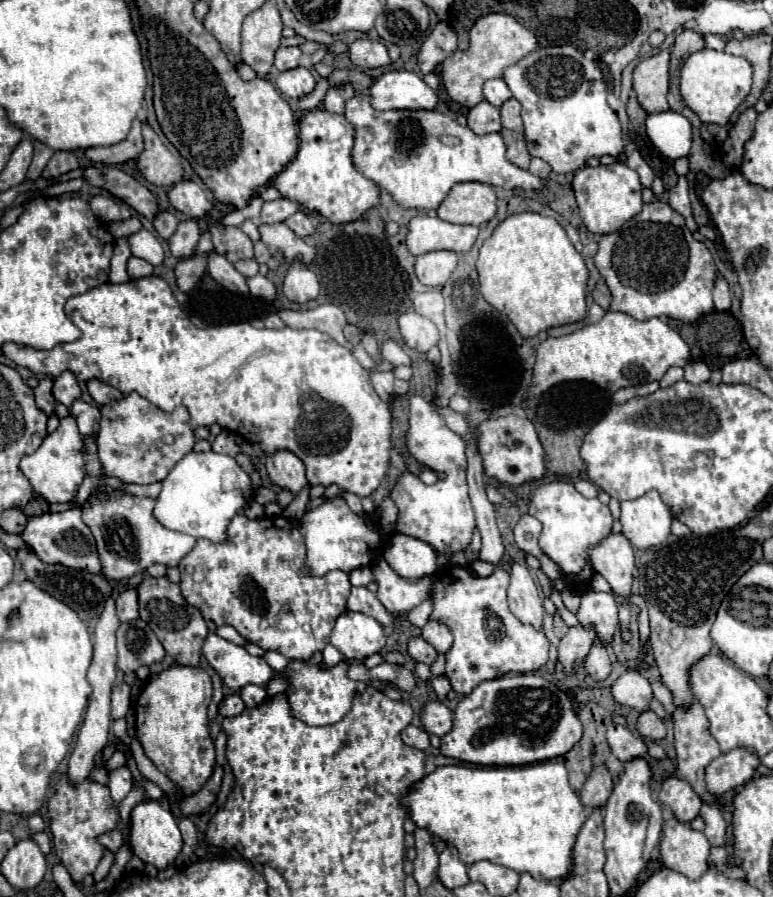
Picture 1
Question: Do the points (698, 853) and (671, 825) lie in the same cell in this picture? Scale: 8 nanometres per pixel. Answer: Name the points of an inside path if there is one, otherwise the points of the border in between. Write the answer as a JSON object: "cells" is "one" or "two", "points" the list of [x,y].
{"cells":"one","points":[[679,844]]}

